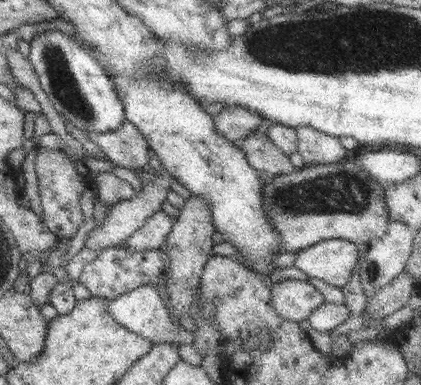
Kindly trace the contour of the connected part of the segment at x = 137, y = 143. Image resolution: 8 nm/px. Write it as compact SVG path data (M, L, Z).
M128 120L106 133L86 132L88 137L106 154L105 158L113 164L126 169L142 169L149 163L150 151L142 132Z

